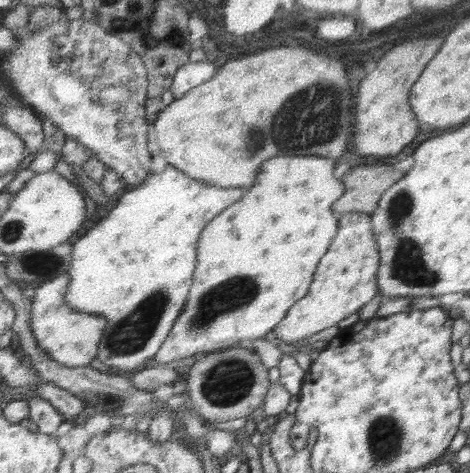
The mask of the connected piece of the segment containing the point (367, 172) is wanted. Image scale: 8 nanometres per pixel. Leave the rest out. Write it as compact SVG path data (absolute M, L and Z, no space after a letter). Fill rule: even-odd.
M369 163L350 169L344 176L347 181L347 197L335 205L335 213L343 215L349 212L371 214L378 207L381 197L405 174L395 171L393 165Z

